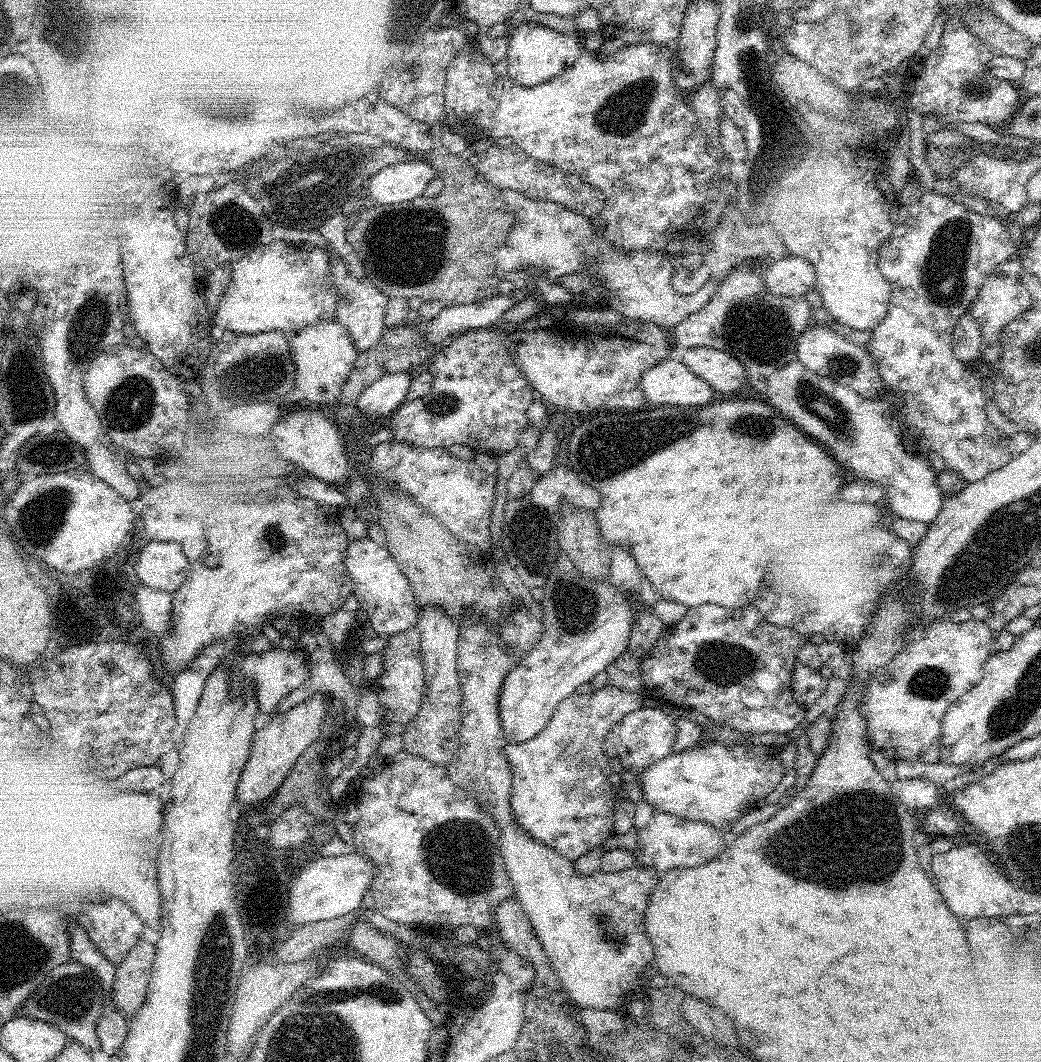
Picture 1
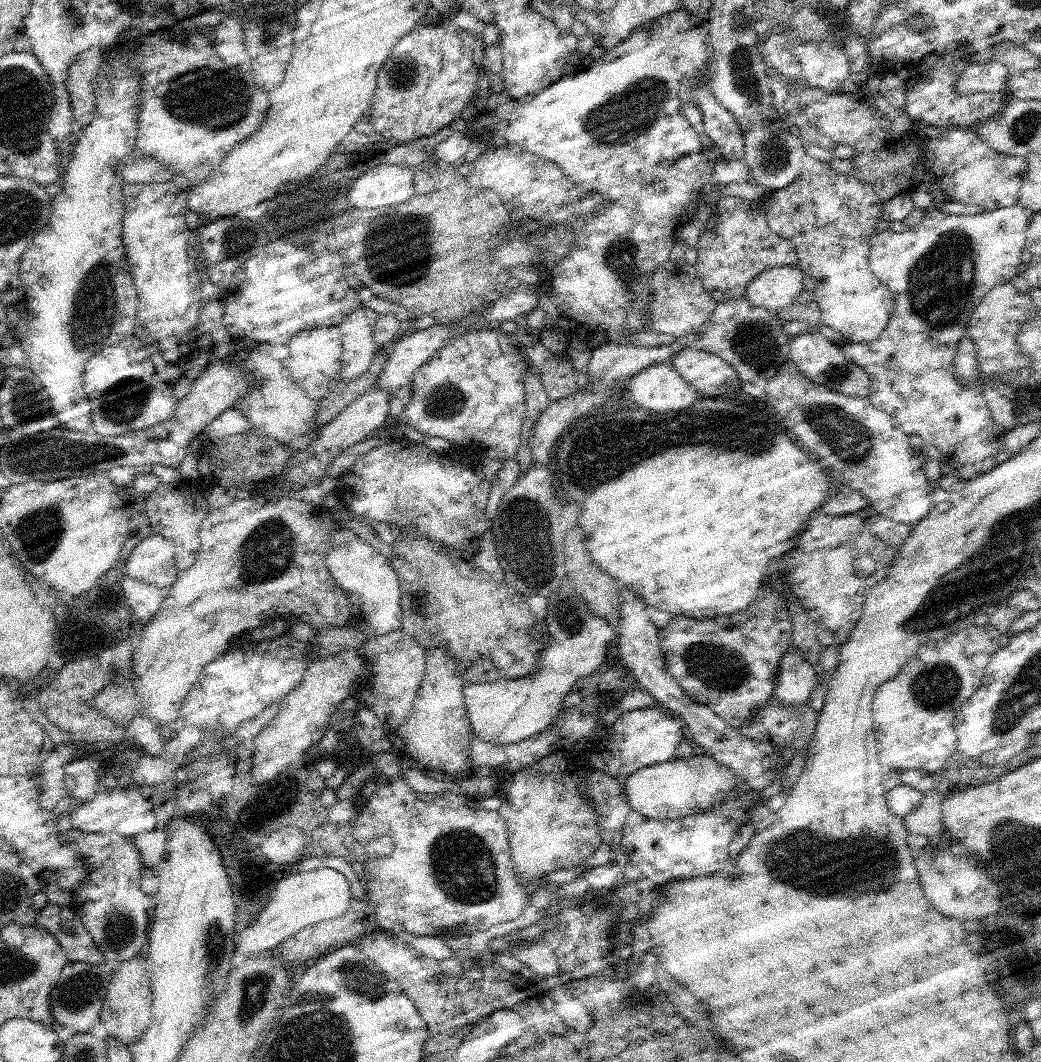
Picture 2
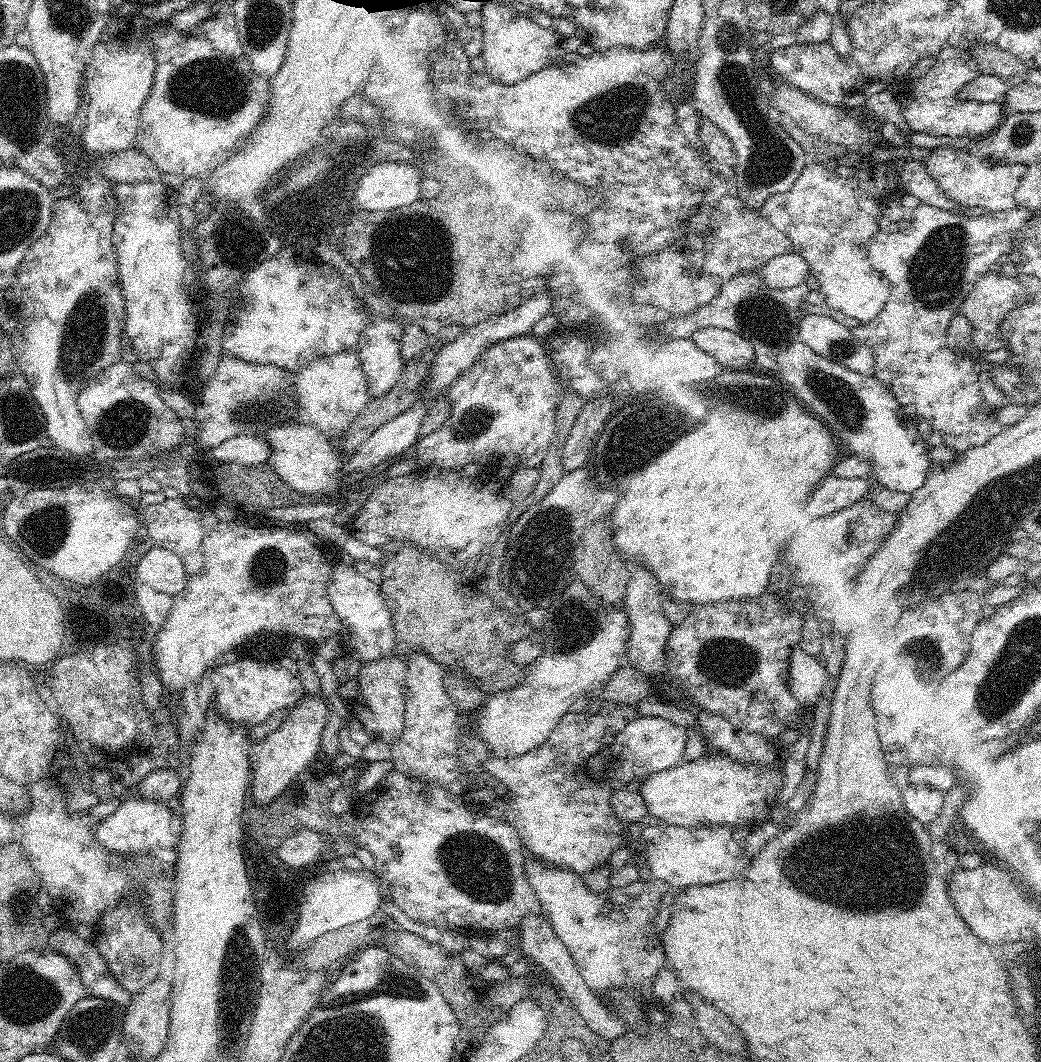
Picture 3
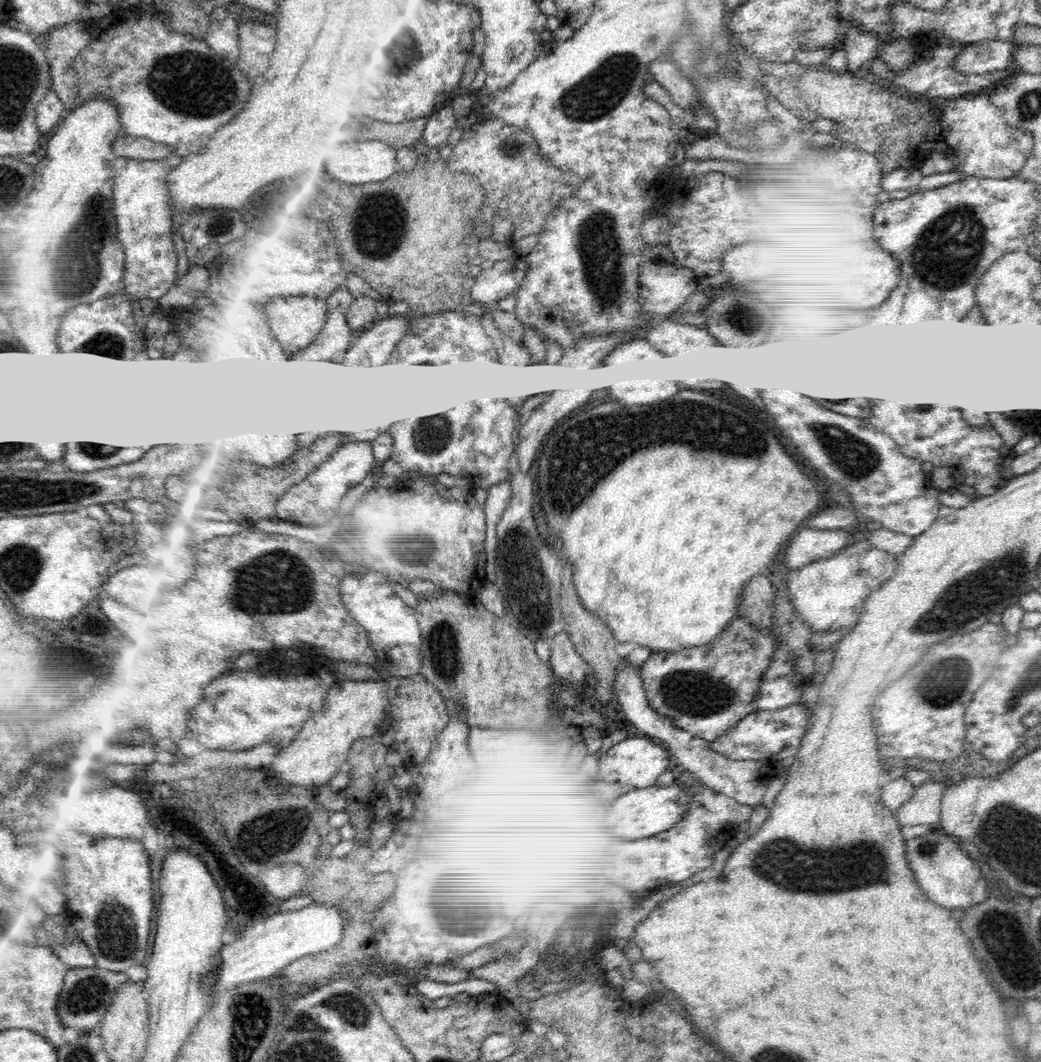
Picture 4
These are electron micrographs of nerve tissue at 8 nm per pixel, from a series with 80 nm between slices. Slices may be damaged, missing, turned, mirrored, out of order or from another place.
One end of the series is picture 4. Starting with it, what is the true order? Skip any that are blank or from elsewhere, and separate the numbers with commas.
4, 2, 3, 1

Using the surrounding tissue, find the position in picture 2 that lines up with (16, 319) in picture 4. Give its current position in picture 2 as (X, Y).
(37, 364)

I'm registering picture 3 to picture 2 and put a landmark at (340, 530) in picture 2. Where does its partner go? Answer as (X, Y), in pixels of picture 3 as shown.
(335, 561)

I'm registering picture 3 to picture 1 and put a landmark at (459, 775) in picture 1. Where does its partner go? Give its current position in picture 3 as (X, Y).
(459, 788)

